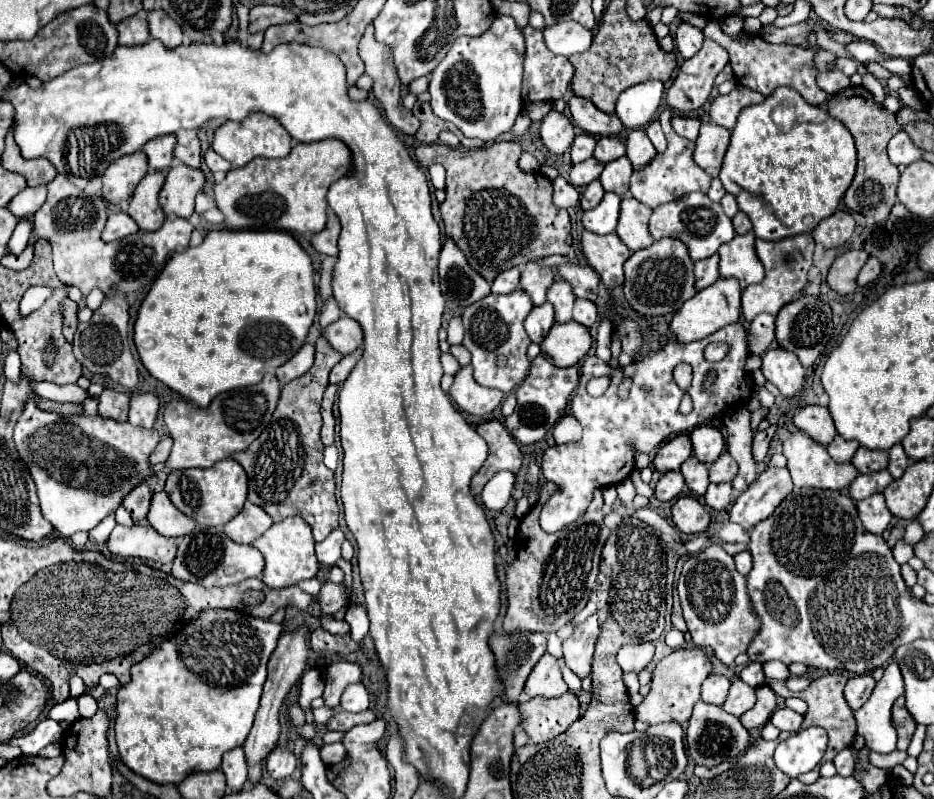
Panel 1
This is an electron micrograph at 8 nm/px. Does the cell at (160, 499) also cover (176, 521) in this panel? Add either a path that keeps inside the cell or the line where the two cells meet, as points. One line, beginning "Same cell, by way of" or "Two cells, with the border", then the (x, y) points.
Same cell, by way of (164, 512)

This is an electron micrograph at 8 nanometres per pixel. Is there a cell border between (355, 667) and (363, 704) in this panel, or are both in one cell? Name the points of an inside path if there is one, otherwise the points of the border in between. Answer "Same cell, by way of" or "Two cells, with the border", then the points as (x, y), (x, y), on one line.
Two cells, with the border (339, 708), (340, 699), (343, 695), (343, 692), (345, 691), (345, 688), (349, 684), (353, 685), (362, 681)

